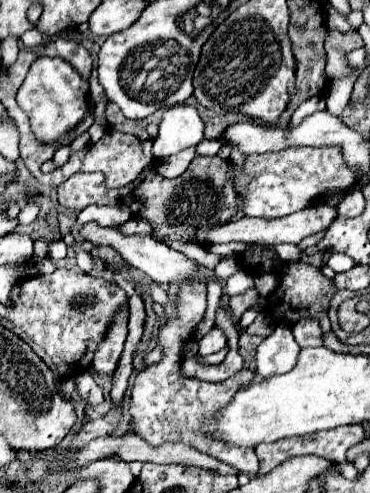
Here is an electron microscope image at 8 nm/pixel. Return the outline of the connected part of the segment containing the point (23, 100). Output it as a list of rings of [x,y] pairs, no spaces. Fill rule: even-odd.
[[[37,57],[17,91],[17,105],[27,113],[31,131],[41,143],[59,141],[75,129],[89,111],[89,83],[61,57]]]

